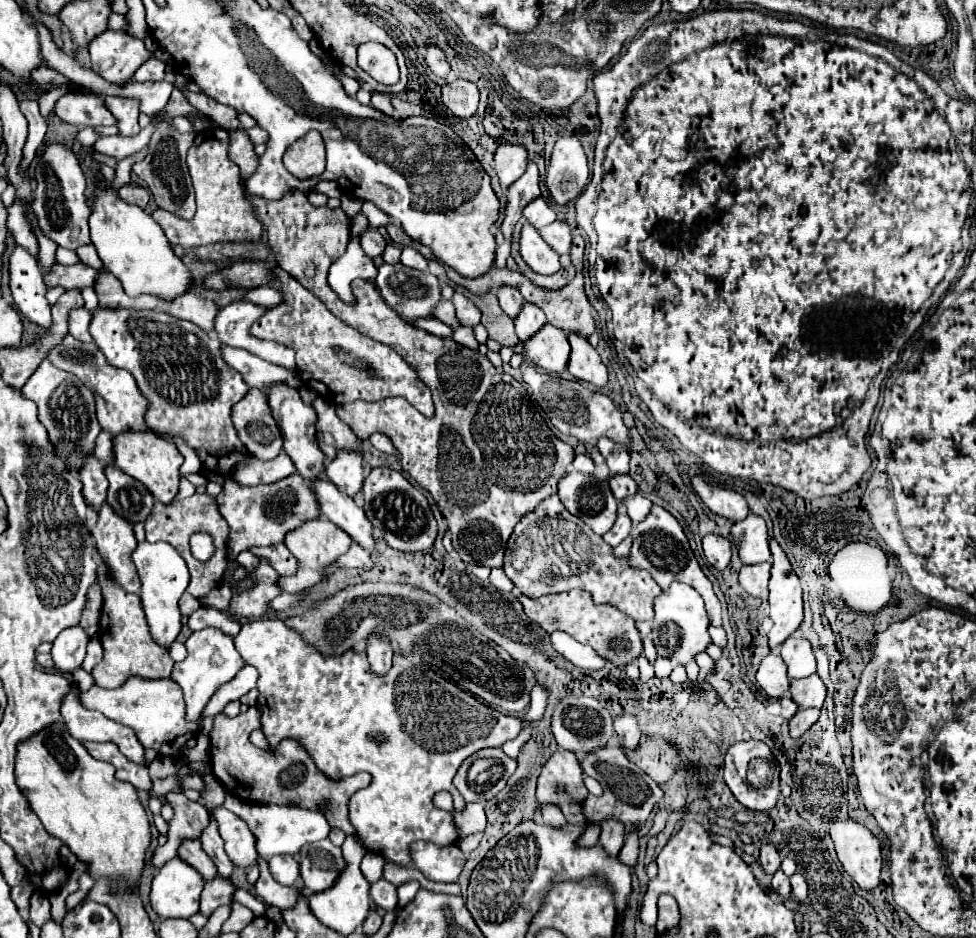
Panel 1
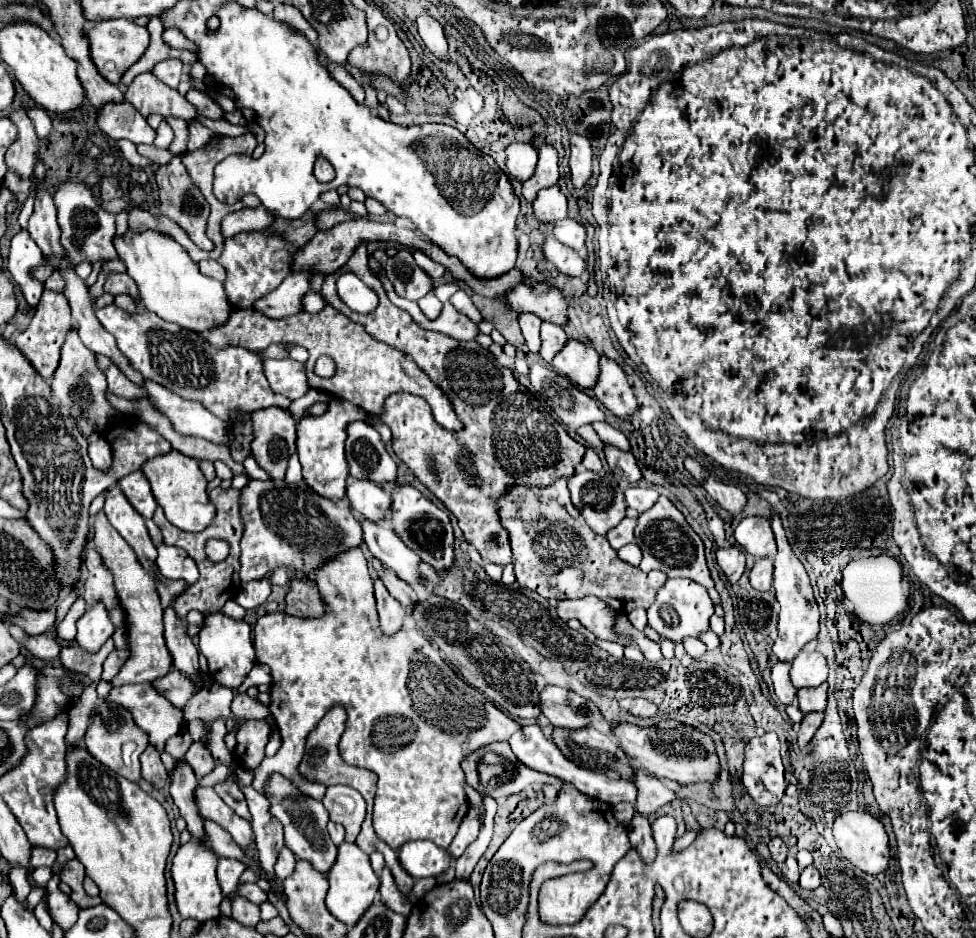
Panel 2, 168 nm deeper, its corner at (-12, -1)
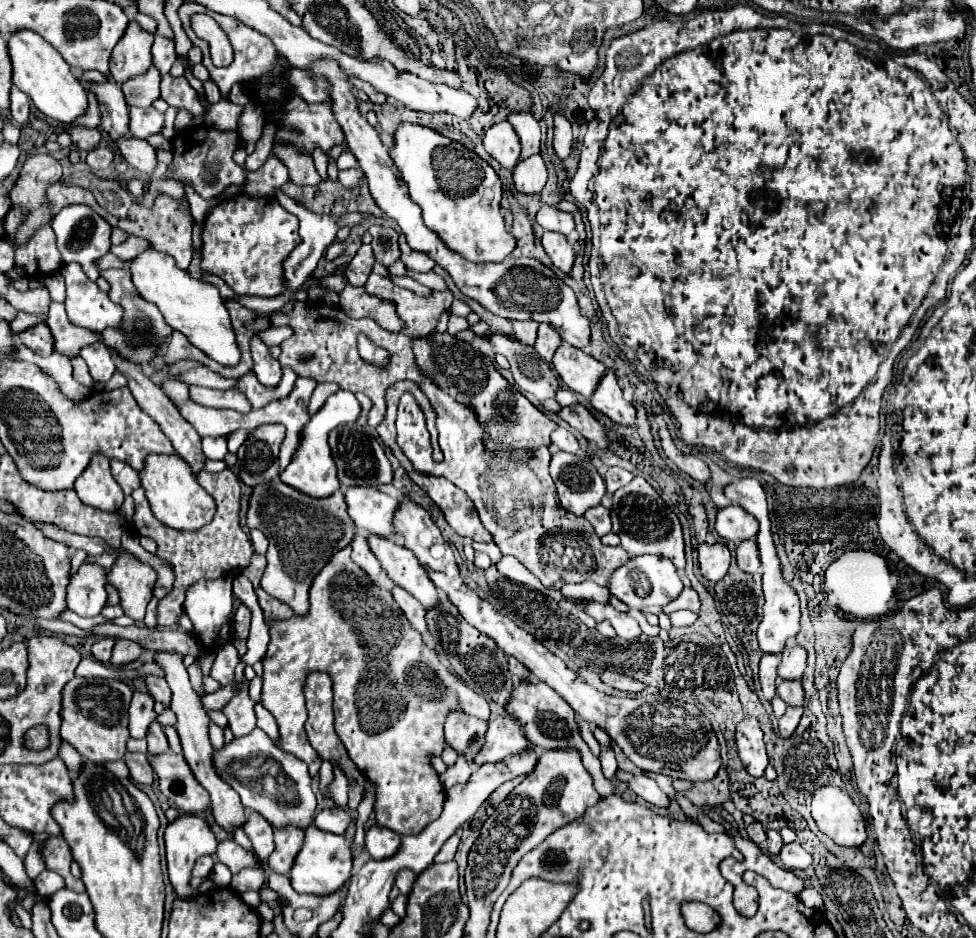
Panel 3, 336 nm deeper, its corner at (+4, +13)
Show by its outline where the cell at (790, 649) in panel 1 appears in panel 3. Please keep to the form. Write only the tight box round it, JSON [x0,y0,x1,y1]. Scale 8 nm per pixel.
[778,642,806,678]

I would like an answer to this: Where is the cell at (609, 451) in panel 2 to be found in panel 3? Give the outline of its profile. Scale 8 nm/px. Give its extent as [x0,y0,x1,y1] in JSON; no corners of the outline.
[560,404,610,450]

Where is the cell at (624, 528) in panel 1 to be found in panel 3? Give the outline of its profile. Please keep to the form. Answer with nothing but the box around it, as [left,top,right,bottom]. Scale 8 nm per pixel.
[584,506,612,536]

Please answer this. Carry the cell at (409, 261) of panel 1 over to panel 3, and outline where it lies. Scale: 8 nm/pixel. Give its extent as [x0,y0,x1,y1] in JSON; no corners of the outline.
[400,234,436,272]

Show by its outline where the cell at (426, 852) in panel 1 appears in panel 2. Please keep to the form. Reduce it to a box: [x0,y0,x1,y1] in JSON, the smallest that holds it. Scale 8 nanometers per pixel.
[398,840,452,878]

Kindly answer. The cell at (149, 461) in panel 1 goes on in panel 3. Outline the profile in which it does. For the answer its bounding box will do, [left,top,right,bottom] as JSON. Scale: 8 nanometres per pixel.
[138,452,216,530]

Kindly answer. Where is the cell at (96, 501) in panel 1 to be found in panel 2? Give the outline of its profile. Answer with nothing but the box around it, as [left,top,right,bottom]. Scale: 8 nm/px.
[90,434,112,468]

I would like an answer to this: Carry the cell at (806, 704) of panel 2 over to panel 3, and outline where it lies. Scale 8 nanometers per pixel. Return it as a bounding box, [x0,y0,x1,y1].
[778,680,804,706]

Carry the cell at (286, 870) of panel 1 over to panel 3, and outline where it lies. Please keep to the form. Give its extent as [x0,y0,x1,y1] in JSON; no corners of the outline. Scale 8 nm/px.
[244,814,274,862]

